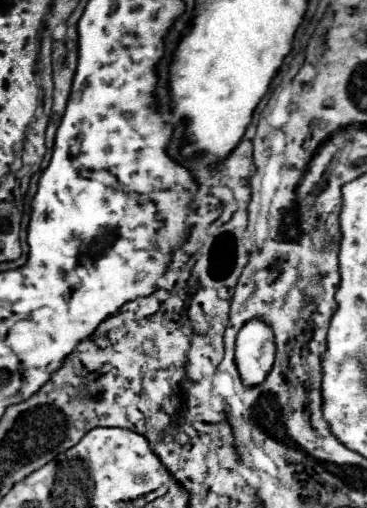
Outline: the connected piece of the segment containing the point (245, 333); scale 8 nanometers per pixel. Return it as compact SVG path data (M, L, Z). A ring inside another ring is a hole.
M251 319L237 333L235 363L245 385L259 385L265 381L275 361L275 333L261 321Z

